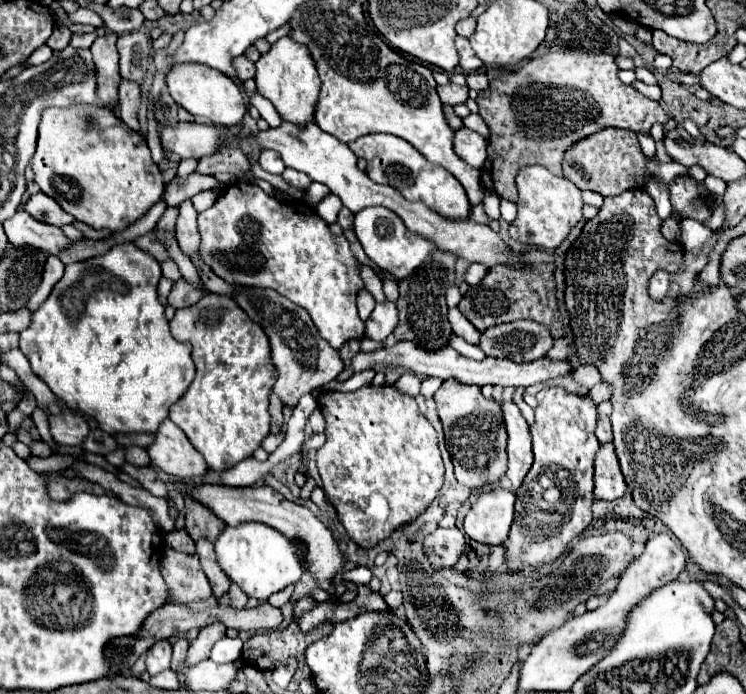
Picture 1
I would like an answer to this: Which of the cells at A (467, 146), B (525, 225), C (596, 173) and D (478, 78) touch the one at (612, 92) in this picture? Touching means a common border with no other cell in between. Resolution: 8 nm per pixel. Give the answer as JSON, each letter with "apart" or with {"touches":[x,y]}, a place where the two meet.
{"A":{"touches":[486,154]},"B":{"touches":[530,165]},"C":{"touches":[591,135]},"D":{"touches":[488,80]}}

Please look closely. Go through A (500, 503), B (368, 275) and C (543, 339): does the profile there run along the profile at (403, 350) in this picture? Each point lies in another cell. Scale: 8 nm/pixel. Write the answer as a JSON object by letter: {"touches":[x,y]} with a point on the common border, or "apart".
{"A":"apart","B":"apart","C":{"touches":[515,361]}}

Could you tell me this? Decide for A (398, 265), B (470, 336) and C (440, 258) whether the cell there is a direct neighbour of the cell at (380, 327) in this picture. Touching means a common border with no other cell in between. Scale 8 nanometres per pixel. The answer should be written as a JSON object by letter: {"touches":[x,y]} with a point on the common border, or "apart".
{"A":"apart","B":"apart","C":{"touches":[398,316]}}

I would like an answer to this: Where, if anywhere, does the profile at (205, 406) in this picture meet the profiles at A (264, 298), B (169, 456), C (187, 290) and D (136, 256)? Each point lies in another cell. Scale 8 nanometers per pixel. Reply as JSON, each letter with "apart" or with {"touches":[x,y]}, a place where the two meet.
{"A":{"touches":[265,335]},"B":{"touches":[190,442]},"C":{"touches":[193,304]},"D":{"touches":[191,359]}}

